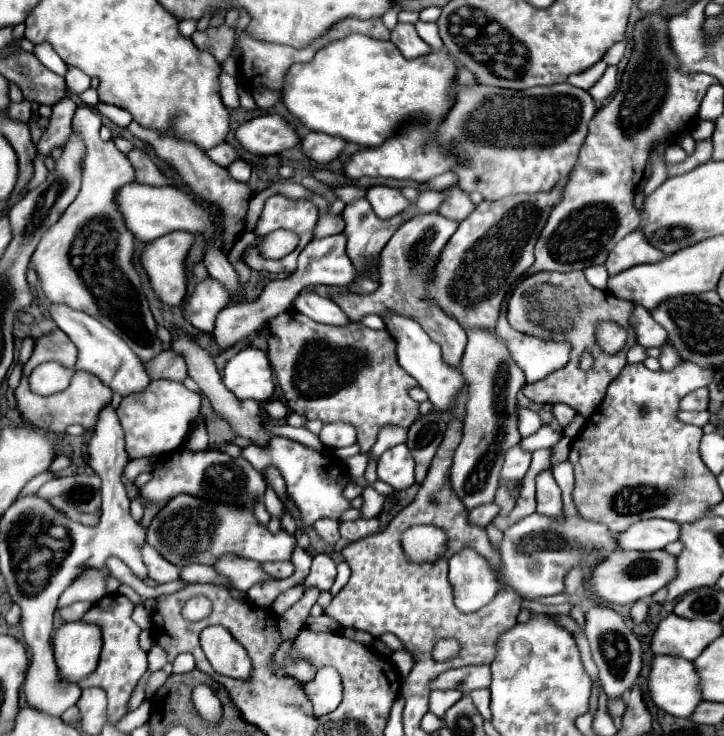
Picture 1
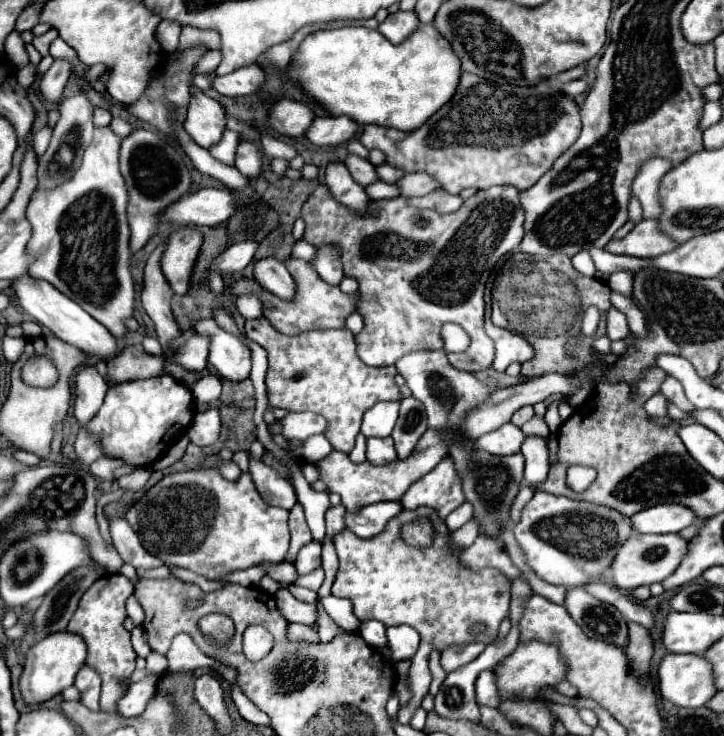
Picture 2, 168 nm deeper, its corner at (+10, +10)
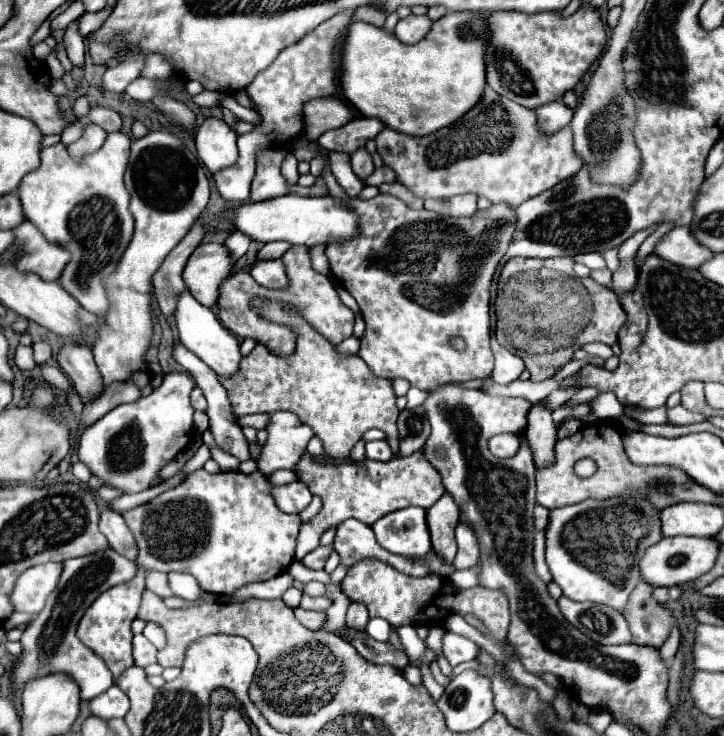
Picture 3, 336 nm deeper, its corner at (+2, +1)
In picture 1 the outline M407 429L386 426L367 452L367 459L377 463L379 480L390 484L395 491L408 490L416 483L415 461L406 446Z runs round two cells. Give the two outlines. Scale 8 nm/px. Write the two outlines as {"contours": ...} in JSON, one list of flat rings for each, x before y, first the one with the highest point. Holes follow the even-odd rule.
{"contours":[[[386,426,380,429,376,443,373,444,373,447,370,448,366,454,367,459,377,462,386,450,400,443,406,443,406,440,407,429,402,429,402,427]],[[406,443,386,450,376,463,378,479,390,484,395,491,408,490,417,484,415,461]]]}

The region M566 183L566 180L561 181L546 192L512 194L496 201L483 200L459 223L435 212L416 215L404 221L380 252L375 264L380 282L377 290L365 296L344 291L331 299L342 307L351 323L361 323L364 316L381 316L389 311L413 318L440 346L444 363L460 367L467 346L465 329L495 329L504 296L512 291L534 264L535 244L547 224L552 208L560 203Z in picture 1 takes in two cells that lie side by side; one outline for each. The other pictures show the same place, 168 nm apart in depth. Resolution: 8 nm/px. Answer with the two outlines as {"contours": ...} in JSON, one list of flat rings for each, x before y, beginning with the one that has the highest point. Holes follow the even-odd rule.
{"contours":[[[566,180,561,181,546,192,512,194,496,201,483,200,465,220,459,222,458,229,440,254,433,283,429,284,429,294,437,306,461,324,461,328,495,329,504,296,512,291,534,264,535,244,552,208,560,203,566,183]],[[435,212,421,213,411,220,404,221,392,235,392,239,384,245,375,264,380,282,379,288,365,296,344,291,332,296,331,299,342,307,351,323,361,323,364,316,373,314,381,316,389,311,413,318,440,346,444,363,460,367,462,355,467,346,466,331,461,328,461,324,456,319,437,306,429,294,429,284,433,283,440,254,458,229,458,225,458,222,448,220]]]}

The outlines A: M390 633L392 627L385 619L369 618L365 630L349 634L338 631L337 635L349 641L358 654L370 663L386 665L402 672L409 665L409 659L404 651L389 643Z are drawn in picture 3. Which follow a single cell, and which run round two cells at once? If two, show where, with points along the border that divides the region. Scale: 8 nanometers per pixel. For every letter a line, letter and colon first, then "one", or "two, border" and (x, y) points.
A: two, border (365, 630), (375, 640), (388, 642)

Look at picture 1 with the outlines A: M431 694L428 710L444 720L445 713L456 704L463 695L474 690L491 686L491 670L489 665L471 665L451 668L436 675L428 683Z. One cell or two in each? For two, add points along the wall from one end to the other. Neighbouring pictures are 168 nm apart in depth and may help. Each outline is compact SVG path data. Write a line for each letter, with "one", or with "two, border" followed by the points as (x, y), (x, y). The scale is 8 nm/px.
A: two, border (431, 691), (434, 689), (455, 689), (463, 694)

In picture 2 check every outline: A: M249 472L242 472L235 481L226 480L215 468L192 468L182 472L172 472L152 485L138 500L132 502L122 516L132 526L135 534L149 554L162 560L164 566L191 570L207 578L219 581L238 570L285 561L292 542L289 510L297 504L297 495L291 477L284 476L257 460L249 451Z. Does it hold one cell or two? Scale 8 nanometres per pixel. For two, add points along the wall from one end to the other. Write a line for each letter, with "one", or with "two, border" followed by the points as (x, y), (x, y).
A: two, border (249, 472), (259, 494), (270, 505), (285, 508), (288, 511)

